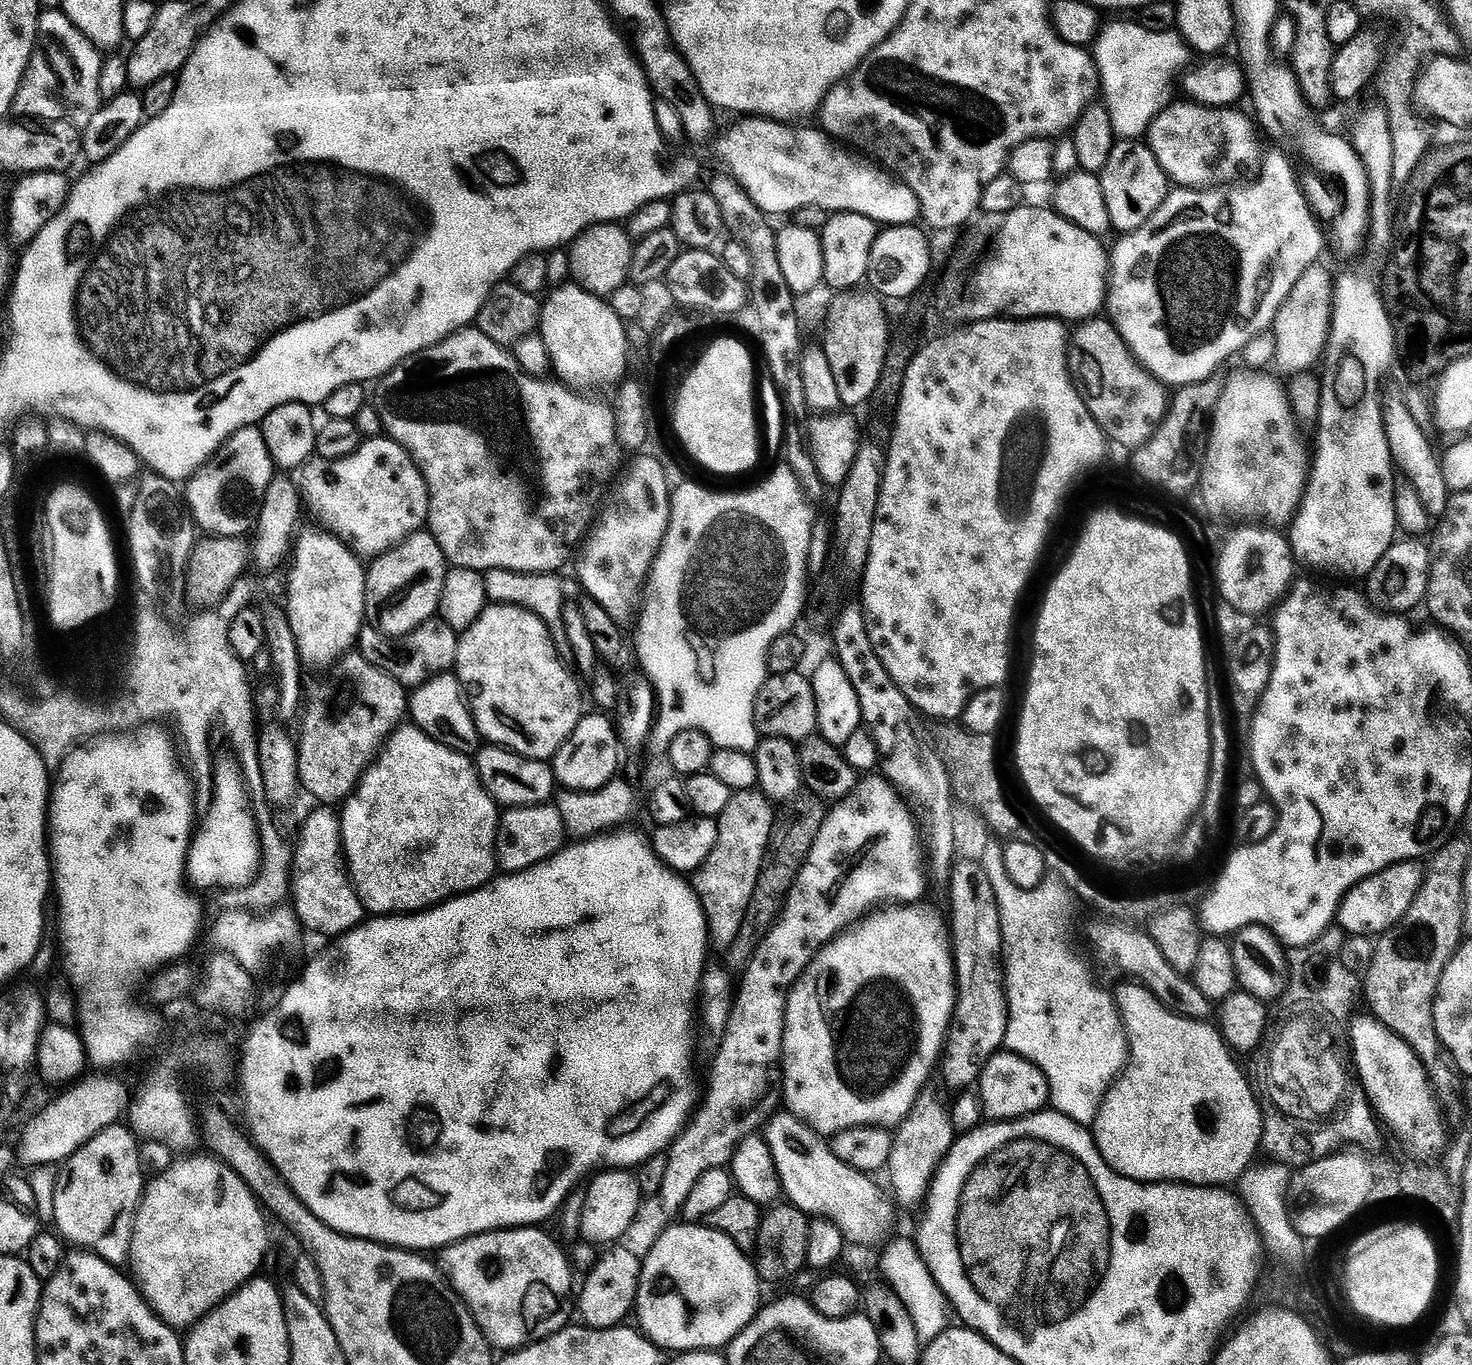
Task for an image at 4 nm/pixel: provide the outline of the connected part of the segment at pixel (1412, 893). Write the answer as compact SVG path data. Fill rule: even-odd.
M1416 862L1392 864L1386 870L1366 878L1361 884L1354 885L1340 904L1338 924L1356 938L1363 938L1371 932L1383 934L1392 931L1403 921L1424 884L1426 872L1418 865Z

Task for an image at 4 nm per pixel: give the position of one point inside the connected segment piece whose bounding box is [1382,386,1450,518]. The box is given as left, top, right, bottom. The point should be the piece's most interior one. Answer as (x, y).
(1412, 454)

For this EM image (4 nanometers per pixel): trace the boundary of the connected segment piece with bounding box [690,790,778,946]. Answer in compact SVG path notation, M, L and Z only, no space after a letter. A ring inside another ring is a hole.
M733 791L730 802L726 802L726 810L722 810L716 820L718 842L710 858L706 858L706 862L698 869L698 874L690 880L700 899L700 905L704 907L704 919L715 943L717 940L723 946L729 946L738 938L743 915L746 914L754 888L759 882L777 813L773 802L763 792Z

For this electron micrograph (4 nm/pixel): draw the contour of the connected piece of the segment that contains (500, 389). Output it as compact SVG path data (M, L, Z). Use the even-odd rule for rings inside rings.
M475 326L460 329L452 333L445 340L439 340L430 350L430 358L436 358L440 362L446 362L450 366L448 372L442 372L438 376L442 378L428 378L432 374L432 368L428 368L428 360L412 362L410 368L398 365L398 374L387 372L385 376L375 381L376 400L374 407L381 418L381 426L387 439L398 442L410 454L410 458L418 466L422 478L428 487L428 519L427 531L438 542L442 554L447 558L452 568L473 568L481 574L492 568L505 568L511 572L538 572L541 574L556 574L560 567L572 556L572 547L579 545L587 537L605 499L604 487L616 468L616 413L611 407L604 404L592 405L588 400L582 400L573 389L559 383L548 380L542 381L535 376L527 376L518 366L515 355L509 349L490 342L486 334L482 334ZM460 360L480 360L478 368L474 370L458 370Z

